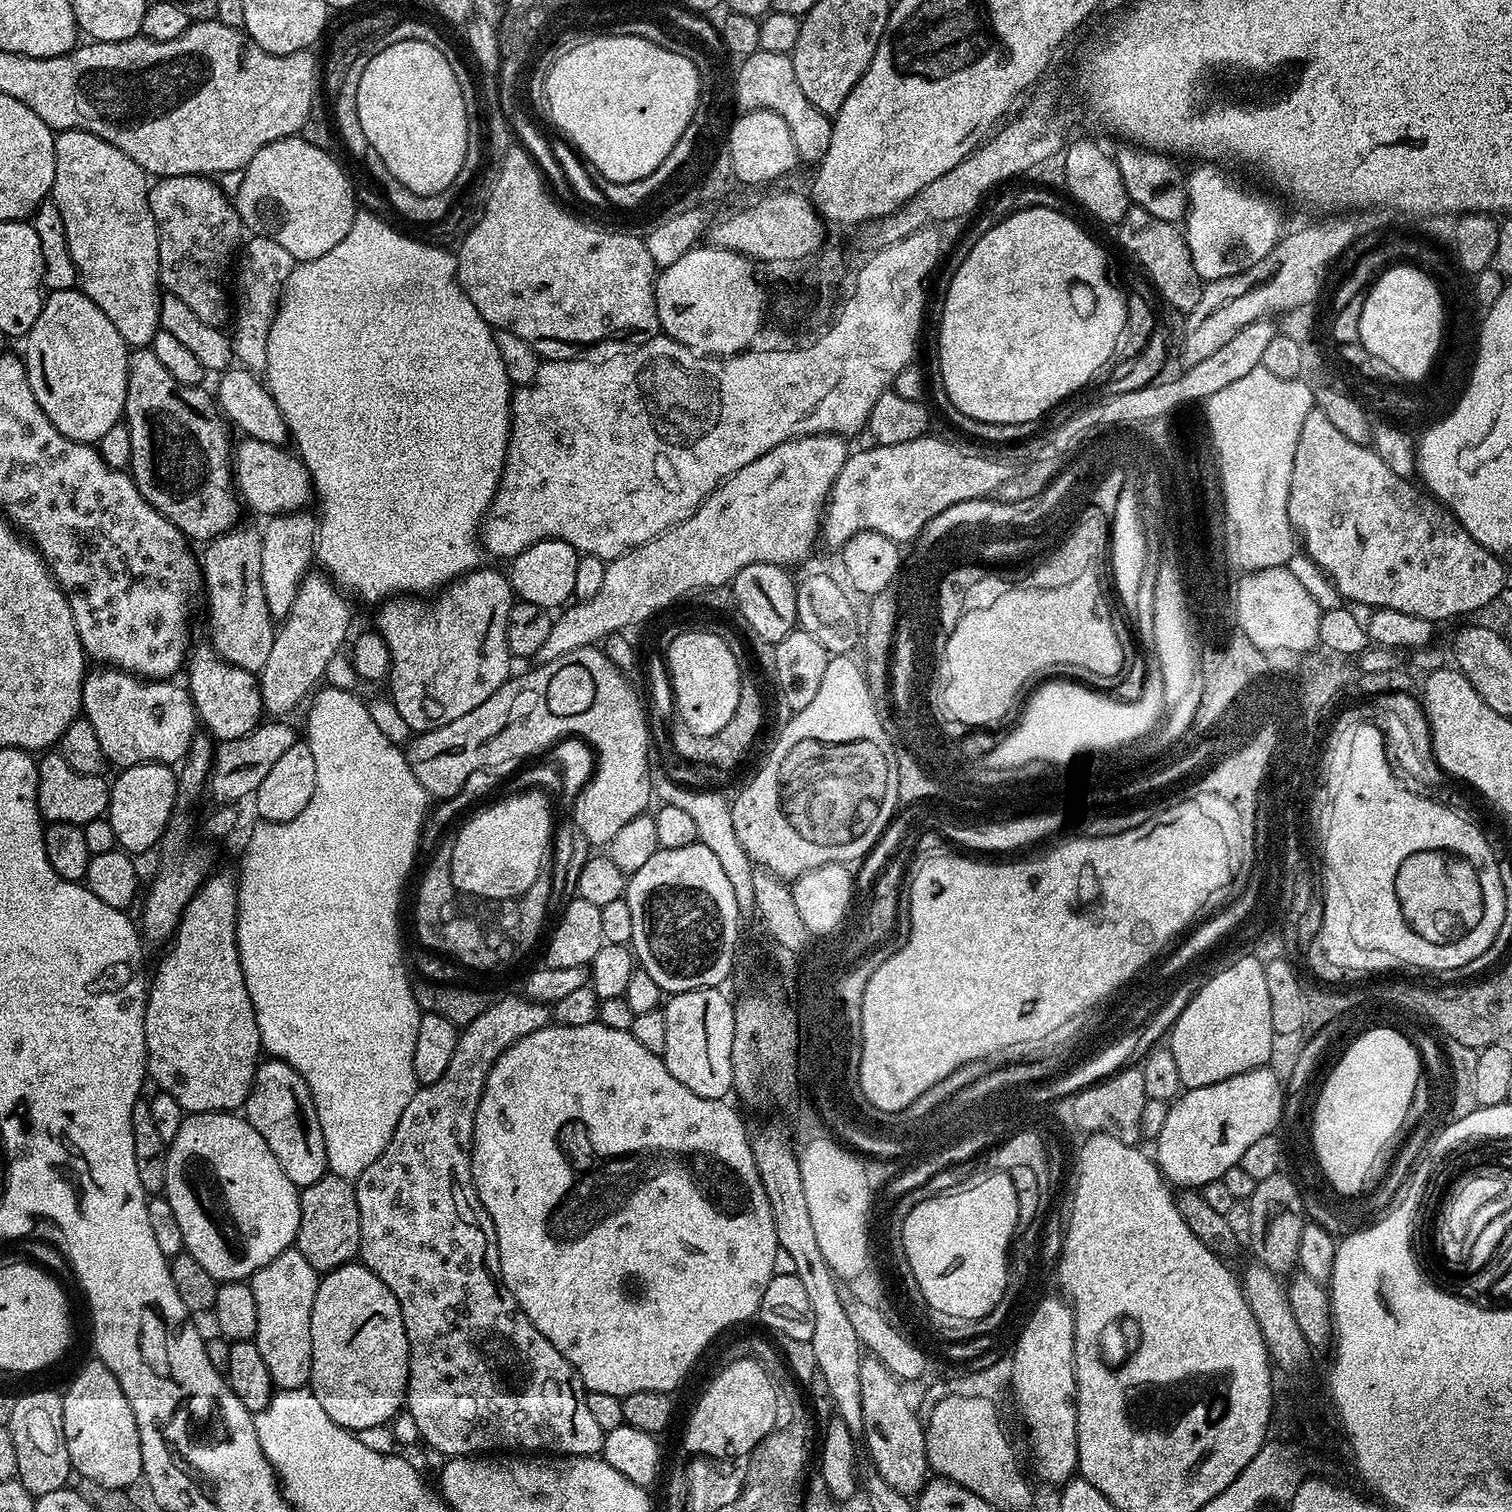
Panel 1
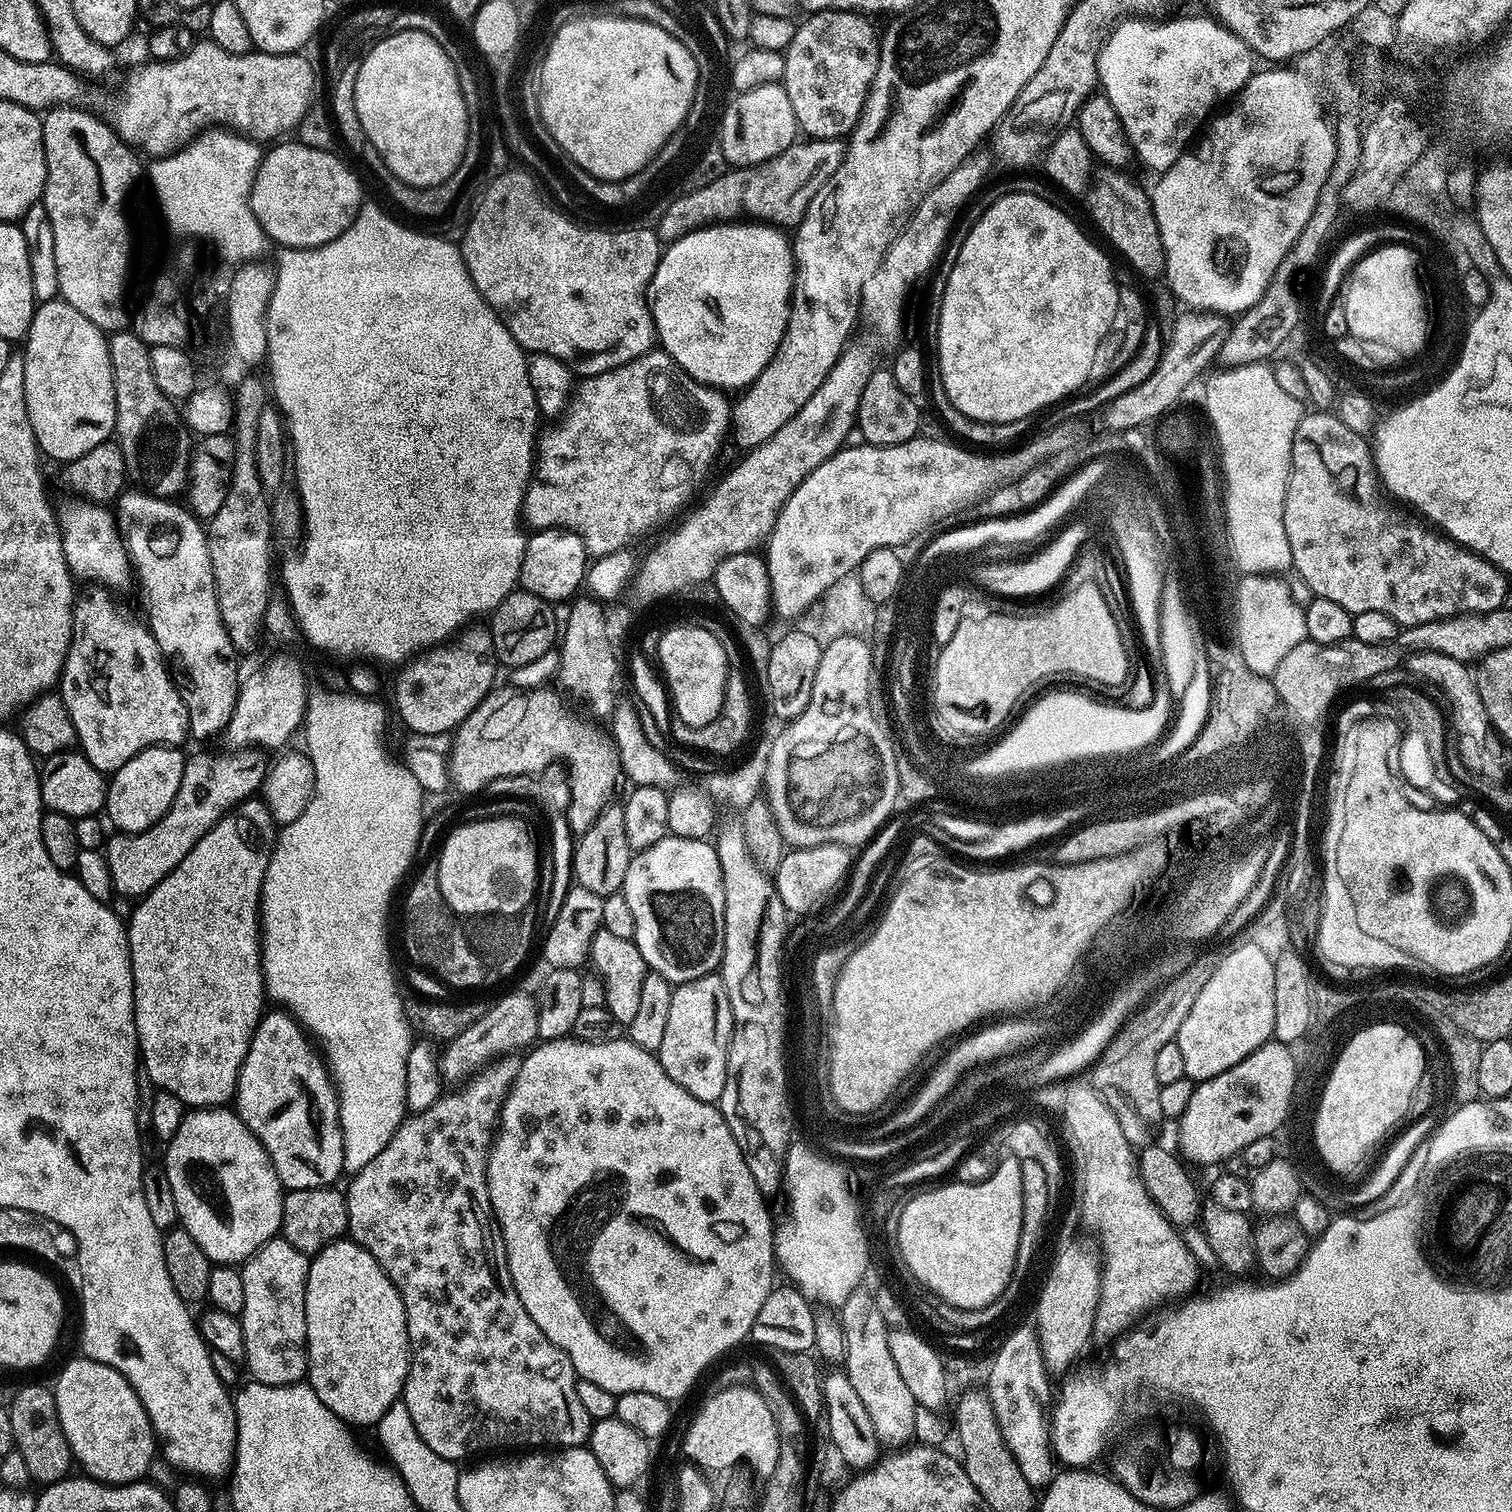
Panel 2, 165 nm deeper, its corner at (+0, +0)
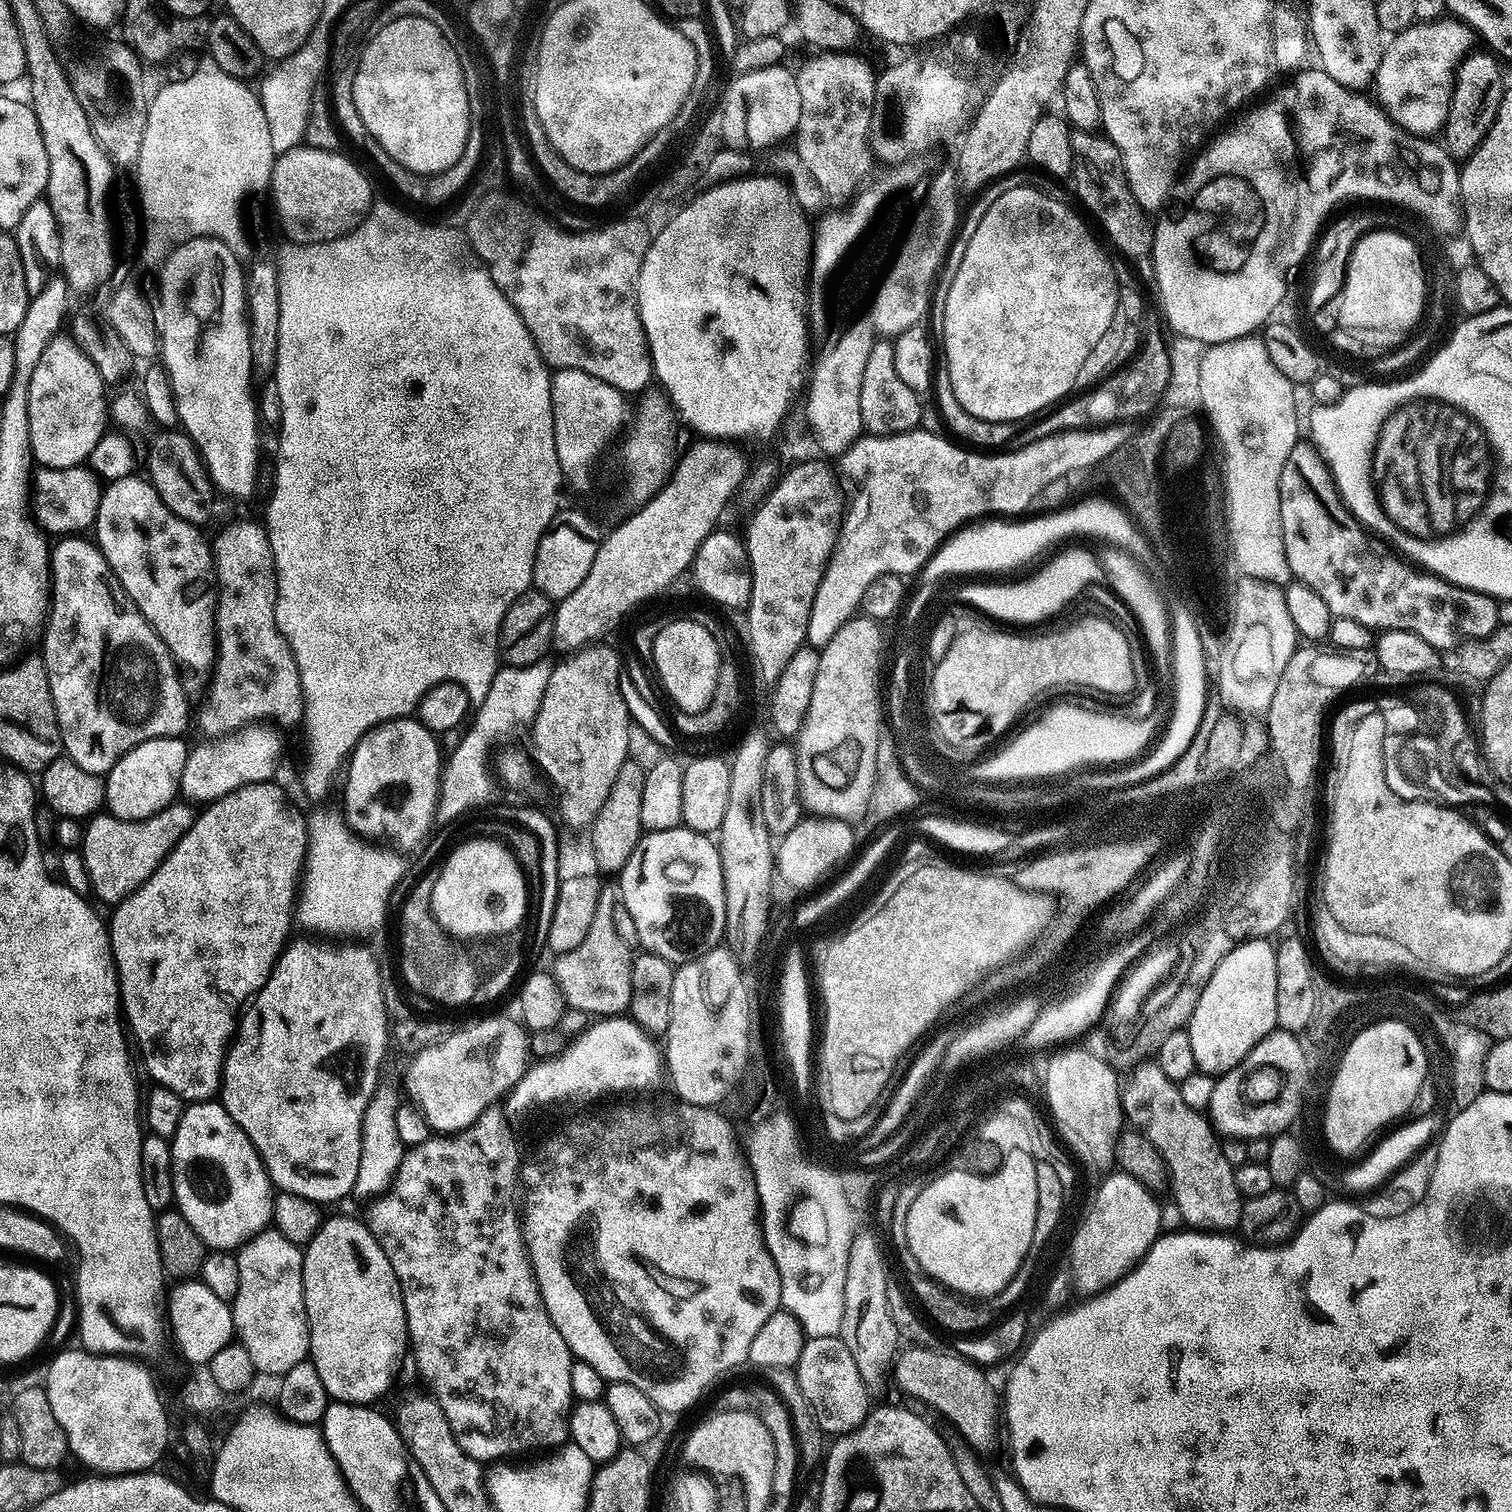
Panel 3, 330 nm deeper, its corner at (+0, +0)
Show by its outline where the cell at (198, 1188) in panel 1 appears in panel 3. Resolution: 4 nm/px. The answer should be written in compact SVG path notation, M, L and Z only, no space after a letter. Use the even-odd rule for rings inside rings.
M215 1099L192 1102L185 1107L182 1122L172 1135L172 1177L174 1178L174 1204L194 1226L194 1234L212 1250L236 1250L251 1236L258 1235L272 1224L272 1198L274 1185L260 1161L255 1146L246 1138L242 1126L226 1114L224 1105Z

